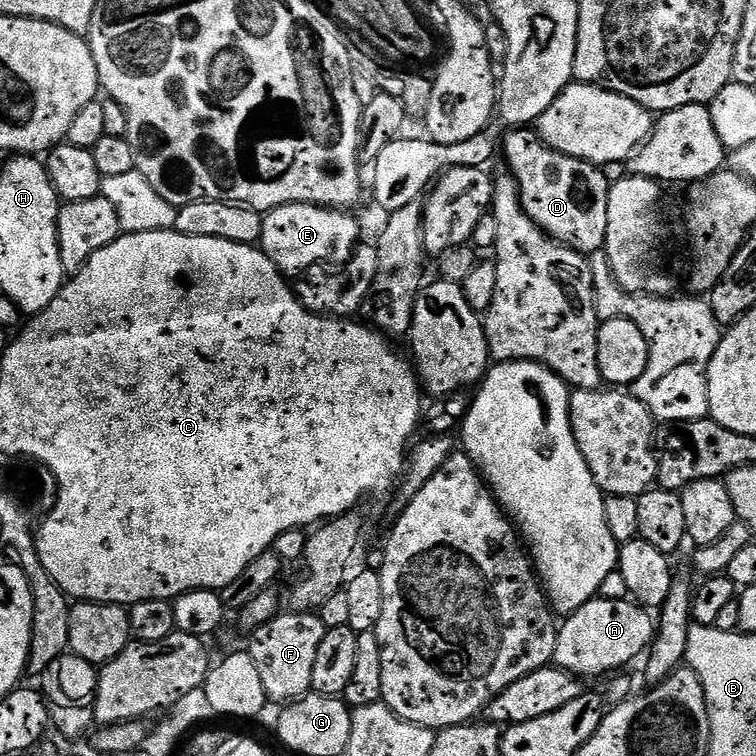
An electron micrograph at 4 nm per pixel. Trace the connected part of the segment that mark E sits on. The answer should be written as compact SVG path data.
M287 204L272 208L269 212L263 213L264 225L259 247L282 274L289 274L288 272L303 274L310 266L325 262L329 265L341 264L351 258L352 252L362 240L360 224L351 216L352 214L351 211L329 208L323 204Z

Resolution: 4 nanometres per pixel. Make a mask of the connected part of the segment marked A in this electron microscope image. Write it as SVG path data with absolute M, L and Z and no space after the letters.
M597 598L586 602L586 606L573 612L559 625L554 664L581 678L600 676L603 672L612 674L623 669L620 667L630 663L635 656L643 657L653 639L654 616L651 611L645 610L631 599Z

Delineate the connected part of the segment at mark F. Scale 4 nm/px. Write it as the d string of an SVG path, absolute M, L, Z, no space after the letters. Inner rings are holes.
M293 610L281 611L261 628L251 629L252 641L246 645L246 651L250 658L254 658L254 666L258 666L258 675L262 677L262 690L266 690L269 701L291 702L312 692L314 658L328 630L315 611Z

